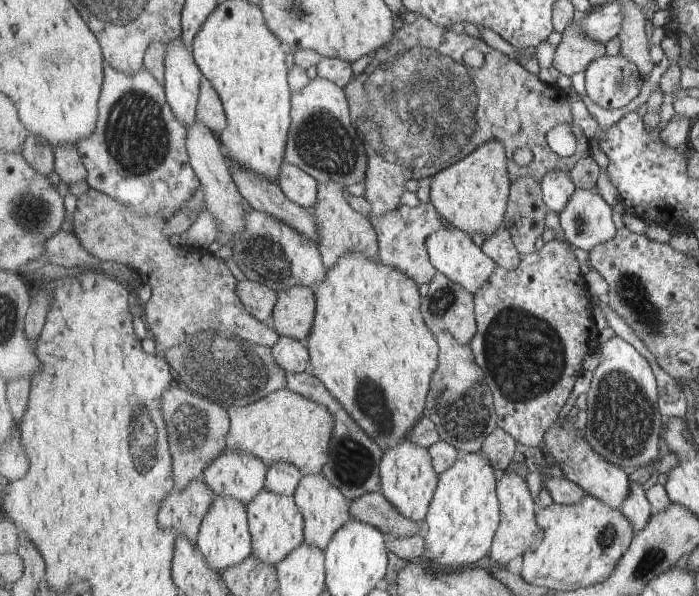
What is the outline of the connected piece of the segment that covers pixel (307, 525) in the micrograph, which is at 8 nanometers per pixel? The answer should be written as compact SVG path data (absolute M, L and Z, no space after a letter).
M322 473L303 476L293 498L304 515L305 541L326 552L337 532L345 528L345 524L349 524L352 519L351 500L345 497L344 493L333 482L329 482L327 476L323 476Z

